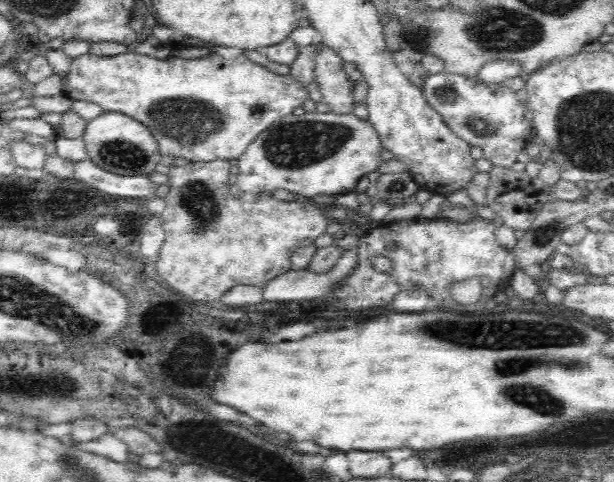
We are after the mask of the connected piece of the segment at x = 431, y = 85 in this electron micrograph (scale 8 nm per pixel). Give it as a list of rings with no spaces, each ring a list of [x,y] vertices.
[[[437,73],[426,77],[422,92],[429,107],[441,116],[445,127],[470,147],[479,147],[482,157],[493,166],[510,168],[529,143],[532,128],[529,114],[516,92],[504,83],[485,85],[476,77]]]

